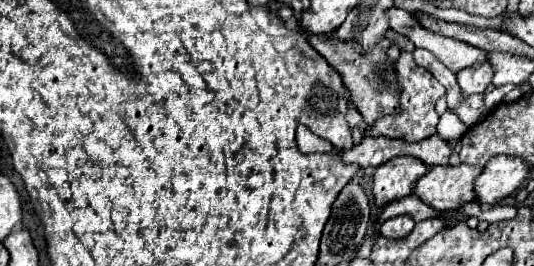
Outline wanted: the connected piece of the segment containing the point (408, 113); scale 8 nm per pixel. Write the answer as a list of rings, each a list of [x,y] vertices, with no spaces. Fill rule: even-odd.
[[[401,53],[399,61],[395,63],[397,71],[397,83],[401,87],[401,113],[399,115],[387,115],[381,117],[373,125],[373,133],[393,137],[393,139],[405,139],[405,141],[421,141],[429,135],[435,135],[435,127],[439,123],[439,115],[435,111],[435,103],[441,95],[445,95],[445,87],[423,67],[419,67],[413,61],[411,53]]]

